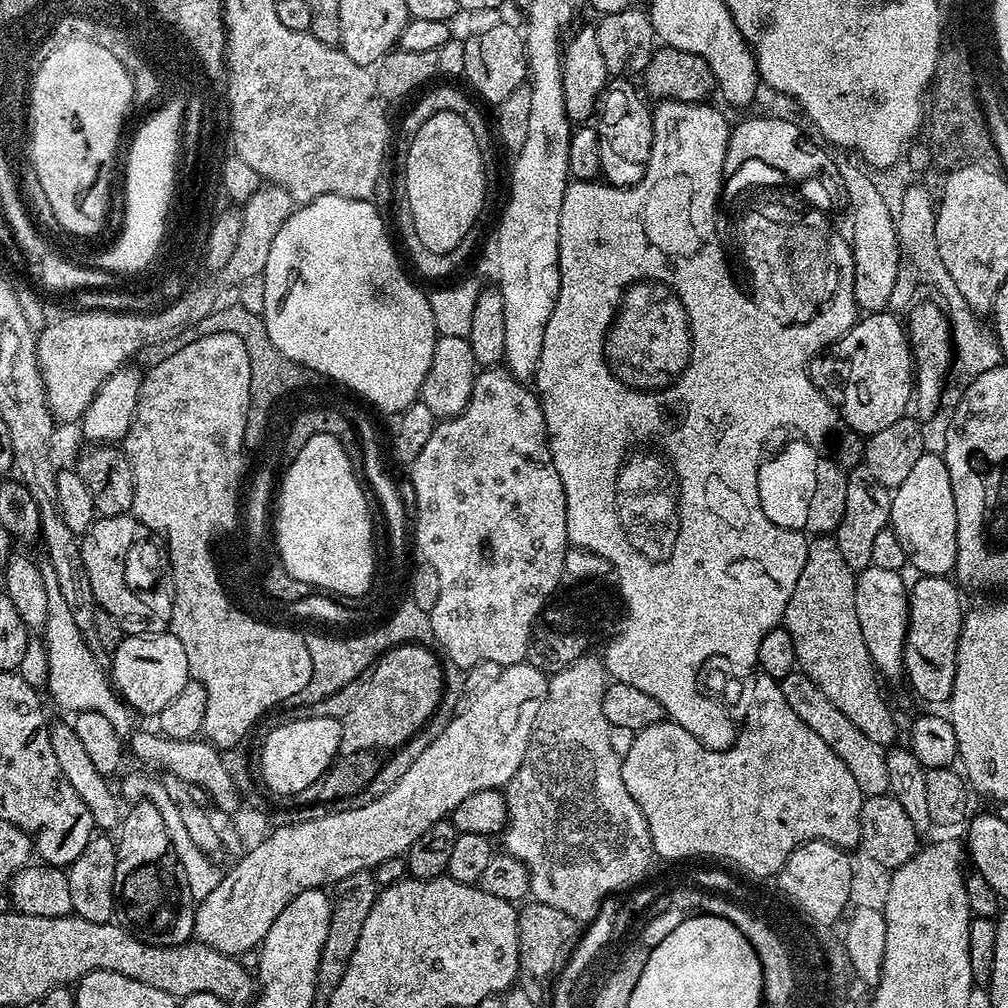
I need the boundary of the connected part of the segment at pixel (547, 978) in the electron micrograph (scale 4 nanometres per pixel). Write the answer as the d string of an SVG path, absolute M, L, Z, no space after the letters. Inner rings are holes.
M525 903L518 912L518 936L520 942L520 975L518 987L527 991L531 1000L546 1000L552 1003L552 988L560 971L572 957L576 943L582 935L581 921L570 918L563 910L554 906ZM525 906L525 908L523 908Z

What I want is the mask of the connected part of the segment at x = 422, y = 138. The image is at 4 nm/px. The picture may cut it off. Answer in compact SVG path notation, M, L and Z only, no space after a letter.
M436 112L407 141L408 153L404 156L404 196L408 199L406 210L412 215L412 230L426 250L446 254L469 239L472 227L484 208L484 183L482 154L474 142L474 130L453 112Z

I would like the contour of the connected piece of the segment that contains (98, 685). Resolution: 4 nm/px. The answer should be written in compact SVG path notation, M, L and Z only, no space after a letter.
M49 566L42 567L42 578L46 582L46 626L42 630L44 648L48 651L48 692L52 700L69 714L78 712L97 712L102 714L114 726L114 730L122 738L132 735L134 712L118 695L110 681L109 675L94 662L94 654L90 654L90 646L82 640L78 625L74 622L74 614L70 614L66 606L66 598L62 598L62 590L58 588L58 577Z

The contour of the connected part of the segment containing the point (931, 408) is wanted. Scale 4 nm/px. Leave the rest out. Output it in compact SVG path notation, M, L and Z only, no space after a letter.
M917 301L908 312L906 318L906 331L909 336L909 345L912 350L914 361L914 383L913 383L913 409L915 415L922 420L932 417L938 410L946 376L950 366L954 362L954 344L951 335L951 323L945 311L937 304L932 302Z

